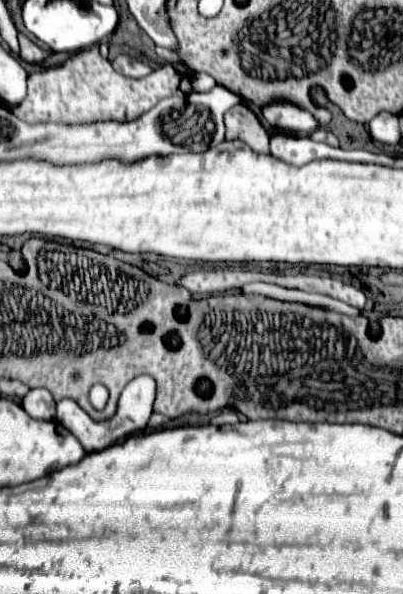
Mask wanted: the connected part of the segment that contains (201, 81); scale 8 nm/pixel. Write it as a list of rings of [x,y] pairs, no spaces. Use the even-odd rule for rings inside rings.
[[[197,73],[191,78],[192,87],[195,91],[204,92],[216,86],[216,81],[206,73]]]

